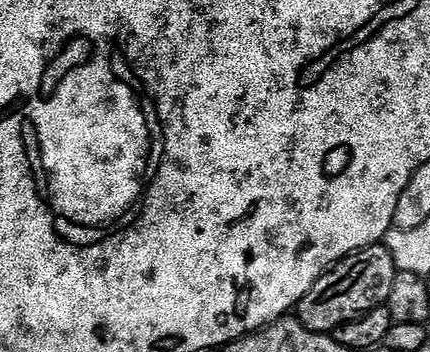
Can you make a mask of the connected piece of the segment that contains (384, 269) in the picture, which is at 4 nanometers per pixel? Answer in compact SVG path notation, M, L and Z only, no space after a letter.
M384 245L365 247L363 251L341 259L318 278L316 285L312 285L298 302L296 317L309 331L332 333L340 325L385 305L398 273L398 266L392 261L388 248Z

